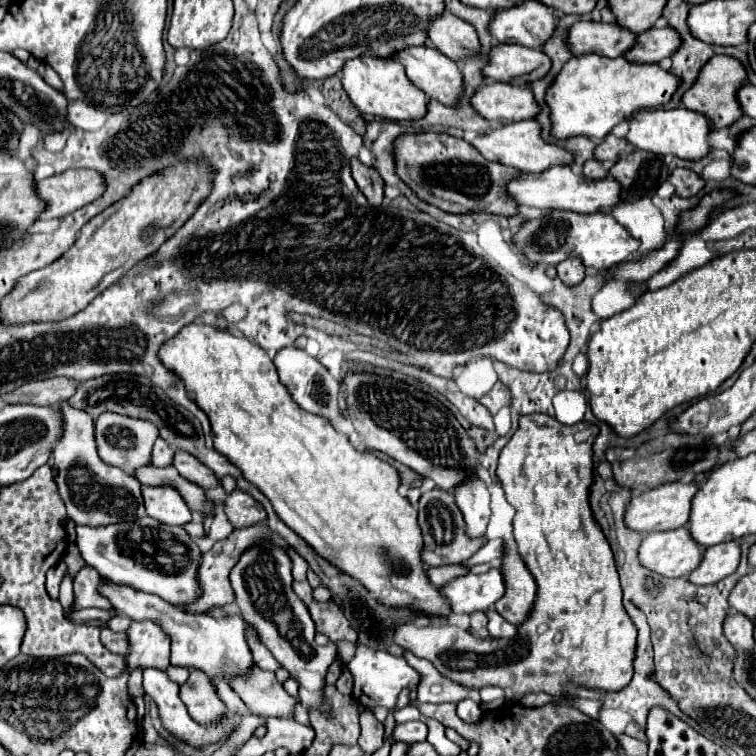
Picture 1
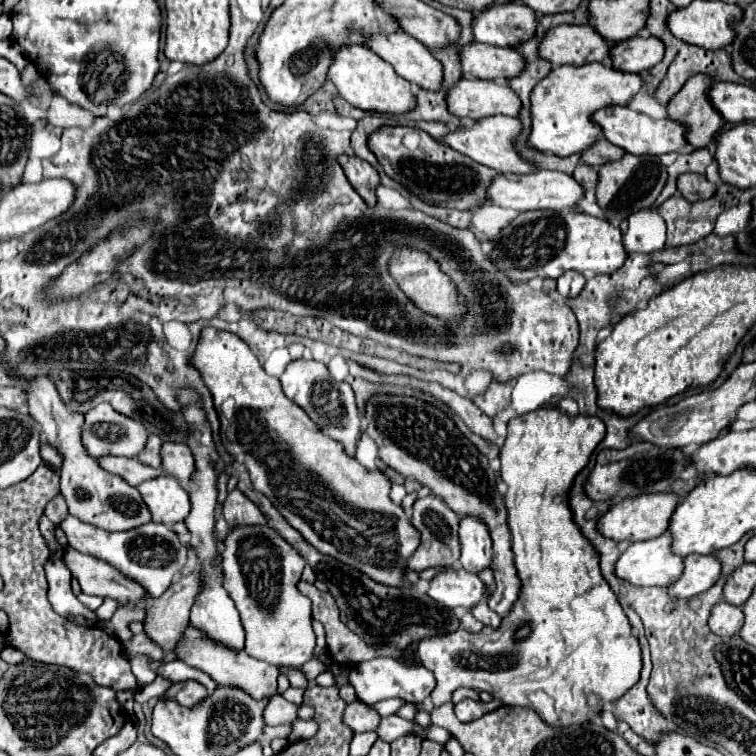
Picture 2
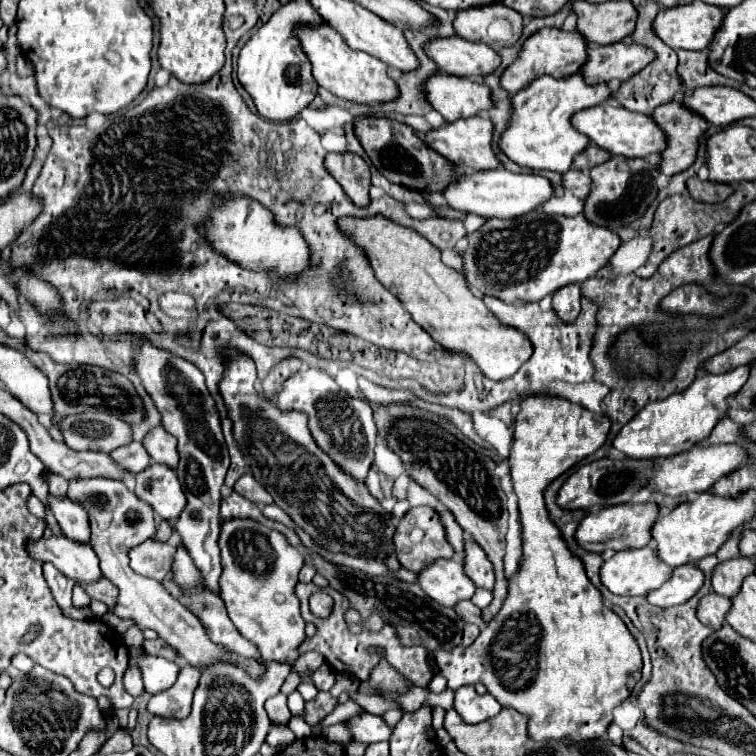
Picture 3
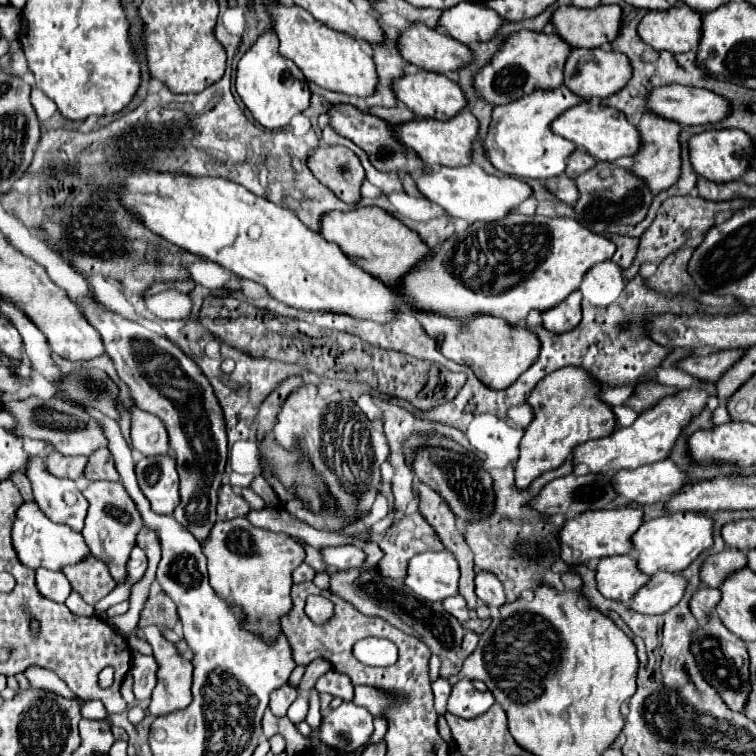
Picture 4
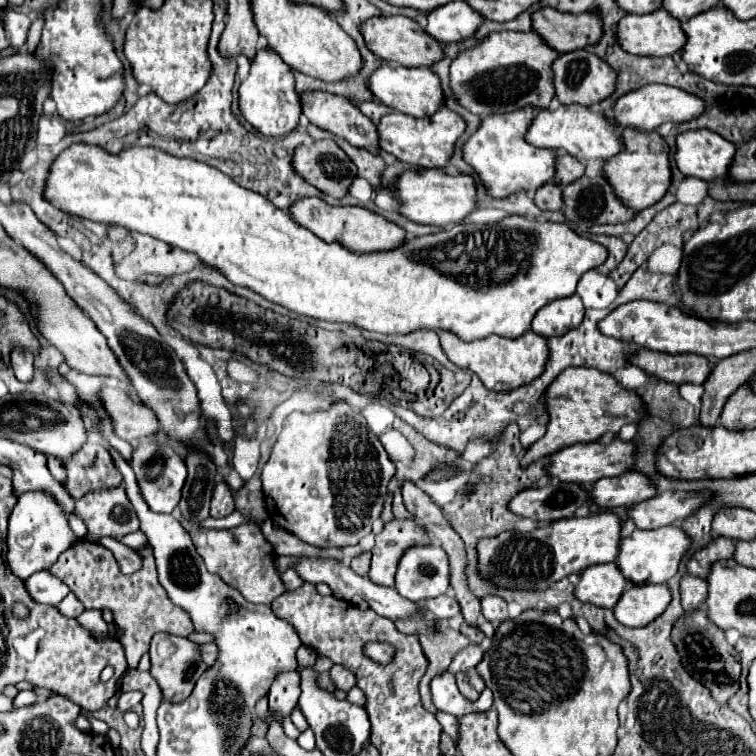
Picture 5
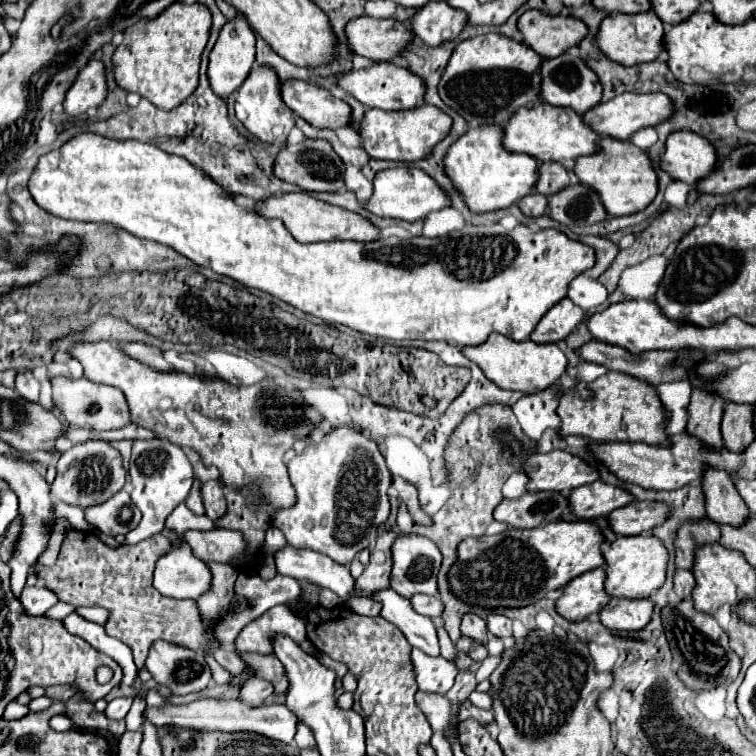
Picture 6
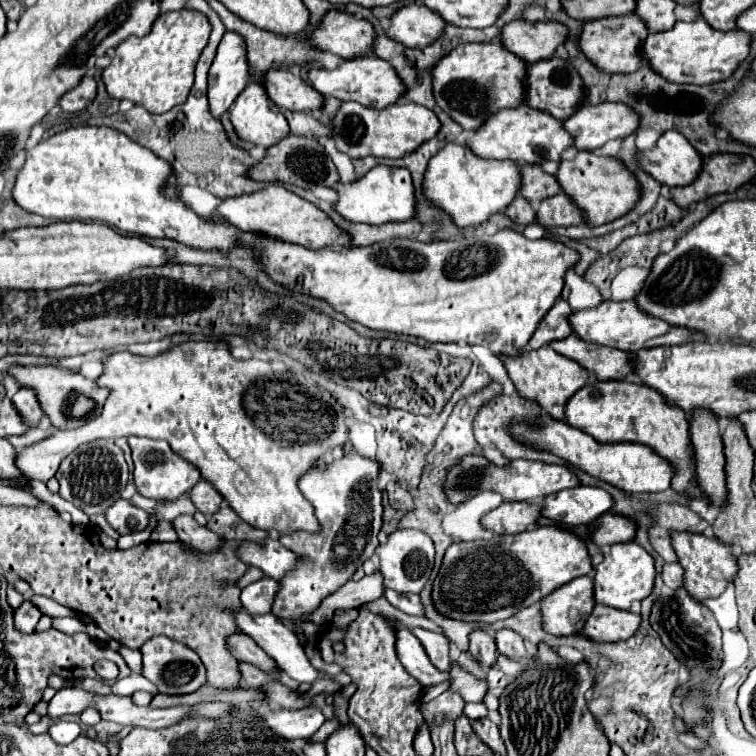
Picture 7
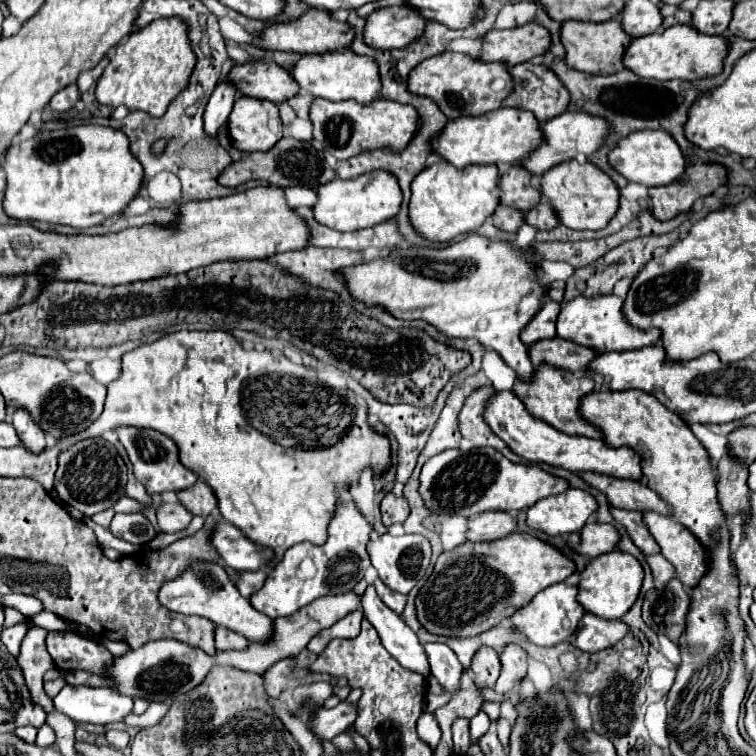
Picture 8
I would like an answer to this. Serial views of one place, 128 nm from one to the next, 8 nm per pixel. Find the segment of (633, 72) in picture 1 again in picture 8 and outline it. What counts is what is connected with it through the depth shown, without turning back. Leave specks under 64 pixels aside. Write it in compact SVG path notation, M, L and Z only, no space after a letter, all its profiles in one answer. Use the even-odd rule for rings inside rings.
M438 160L422 170L412 182L412 198L408 204L408 218L414 232L430 242L448 242L460 234L476 232L498 208L498 178L494 164L454 168Z

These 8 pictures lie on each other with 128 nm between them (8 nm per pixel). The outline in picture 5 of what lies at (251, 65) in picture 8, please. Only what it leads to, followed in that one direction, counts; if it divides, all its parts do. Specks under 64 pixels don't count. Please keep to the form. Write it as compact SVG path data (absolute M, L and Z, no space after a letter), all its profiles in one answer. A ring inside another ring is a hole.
M308 92L308 94L300 94L300 104L302 104L302 112L310 120L310 124L314 124L314 126L318 126L322 130L328 130L328 132L348 140L352 146L366 148L370 152L380 152L376 126L348 98L334 96L330 92Z

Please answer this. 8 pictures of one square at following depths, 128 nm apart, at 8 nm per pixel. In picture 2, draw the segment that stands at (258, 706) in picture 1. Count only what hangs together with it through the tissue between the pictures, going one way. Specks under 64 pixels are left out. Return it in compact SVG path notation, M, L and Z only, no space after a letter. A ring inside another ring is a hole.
M188 624L188 628L182 632L182 638L178 640L176 648L178 660L186 662L188 666L206 672L216 684L224 684L224 686L238 686L242 690L246 690L252 698L260 700L264 696L274 696L276 694L276 678L280 676L278 666L270 666L266 662L260 662L252 656L248 656L244 650L232 650L216 640L212 640L206 632L194 628Z

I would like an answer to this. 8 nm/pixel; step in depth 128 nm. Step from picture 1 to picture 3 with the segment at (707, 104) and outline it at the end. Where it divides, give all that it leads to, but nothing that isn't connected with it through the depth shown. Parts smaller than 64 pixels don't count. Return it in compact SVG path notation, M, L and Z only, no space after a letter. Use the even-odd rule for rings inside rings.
M668 102L652 112L652 120L666 134L666 148L660 152L658 170L666 176L684 172L696 160L698 138L708 128L706 120L684 110L678 102Z

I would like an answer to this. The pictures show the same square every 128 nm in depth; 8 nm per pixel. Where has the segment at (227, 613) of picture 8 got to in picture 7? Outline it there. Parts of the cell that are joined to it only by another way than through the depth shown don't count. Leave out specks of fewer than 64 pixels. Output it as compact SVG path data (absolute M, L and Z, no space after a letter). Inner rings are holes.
M238 610L232 612L232 618L236 620L236 628L242 630L244 634L248 634L270 658L274 658L274 662L294 680L298 680L300 684L312 684L316 678L328 678L324 672L318 672L316 668L312 668L312 664L308 662L302 646L296 640L296 634L286 628L280 620L276 620L274 614L260 614L260 616L252 616L246 610Z

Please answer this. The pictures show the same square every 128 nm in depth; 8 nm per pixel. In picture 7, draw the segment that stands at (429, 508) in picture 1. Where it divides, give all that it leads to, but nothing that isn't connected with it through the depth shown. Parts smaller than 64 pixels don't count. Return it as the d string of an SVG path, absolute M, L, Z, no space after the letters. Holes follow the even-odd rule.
M380 572L372 576L364 576L360 582L346 582L338 592L332 596L326 596L312 612L312 616L300 616L302 622L314 622L314 624L326 624L332 620L336 610L350 610L350 608L360 608L368 602L374 602L382 596L382 576Z

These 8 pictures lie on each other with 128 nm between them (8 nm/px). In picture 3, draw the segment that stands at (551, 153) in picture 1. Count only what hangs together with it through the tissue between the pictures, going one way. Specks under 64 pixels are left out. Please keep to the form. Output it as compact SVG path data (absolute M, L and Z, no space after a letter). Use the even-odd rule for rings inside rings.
M476 114L472 118L460 118L456 122L448 122L440 128L432 128L424 136L424 144L450 160L454 166L468 166L474 170L488 170L488 168L500 168L500 162L496 160L492 152L492 122L486 114Z

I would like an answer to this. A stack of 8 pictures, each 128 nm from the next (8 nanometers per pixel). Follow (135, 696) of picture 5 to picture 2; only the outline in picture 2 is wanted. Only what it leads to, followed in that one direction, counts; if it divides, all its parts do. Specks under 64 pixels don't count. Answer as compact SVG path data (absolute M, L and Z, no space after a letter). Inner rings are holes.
M180 660L162 664L162 666L156 670L156 674L162 676L162 678L166 678L166 680L170 680L170 682L180 682L180 680L186 680L186 678L194 678L194 680L198 680L200 684L204 684L210 692L218 686L208 674L204 674L202 670L196 670L196 668L192 668L192 666L184 664L184 662L180 662Z

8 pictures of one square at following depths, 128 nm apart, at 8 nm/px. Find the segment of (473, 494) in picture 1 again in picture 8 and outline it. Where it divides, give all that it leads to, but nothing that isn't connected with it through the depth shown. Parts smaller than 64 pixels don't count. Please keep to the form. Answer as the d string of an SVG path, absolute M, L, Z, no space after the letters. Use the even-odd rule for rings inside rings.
M508 644L500 656L500 662L502 662L502 674L500 674L494 690L498 694L508 694L510 702L516 706L522 702L522 696L518 694L516 686L526 678L528 656L520 646Z

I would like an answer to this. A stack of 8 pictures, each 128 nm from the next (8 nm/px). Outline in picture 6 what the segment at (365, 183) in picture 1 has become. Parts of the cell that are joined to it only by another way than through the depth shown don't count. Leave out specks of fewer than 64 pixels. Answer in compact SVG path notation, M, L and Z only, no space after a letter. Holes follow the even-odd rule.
M304 138L300 144L286 144L274 164L276 178L284 182L292 182L306 192L336 192L344 186L344 164L338 154L332 150L328 140L310 140Z

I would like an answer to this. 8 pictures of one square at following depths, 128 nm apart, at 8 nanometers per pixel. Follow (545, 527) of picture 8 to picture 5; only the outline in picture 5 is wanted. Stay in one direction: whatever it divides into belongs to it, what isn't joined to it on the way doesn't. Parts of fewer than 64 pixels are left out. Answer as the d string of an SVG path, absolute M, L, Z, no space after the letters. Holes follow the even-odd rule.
M624 472L614 478L604 478L594 482L590 488L592 502L604 510L618 506L632 506L644 502L656 494L656 488L640 472Z

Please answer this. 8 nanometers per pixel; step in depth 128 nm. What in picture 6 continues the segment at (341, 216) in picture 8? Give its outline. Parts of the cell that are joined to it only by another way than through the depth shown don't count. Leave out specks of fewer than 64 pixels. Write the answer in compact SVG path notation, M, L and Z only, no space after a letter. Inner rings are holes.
M404 164L404 166L396 166L396 168L388 168L388 170L380 170L374 176L374 192L372 198L368 198L364 202L364 208L376 216L382 218L398 218L398 220L406 220L406 222L416 222L422 220L426 214L434 212L434 210L442 210L448 208L450 200L444 194L444 190L424 172L420 172L420 168L412 166L412 164Z

